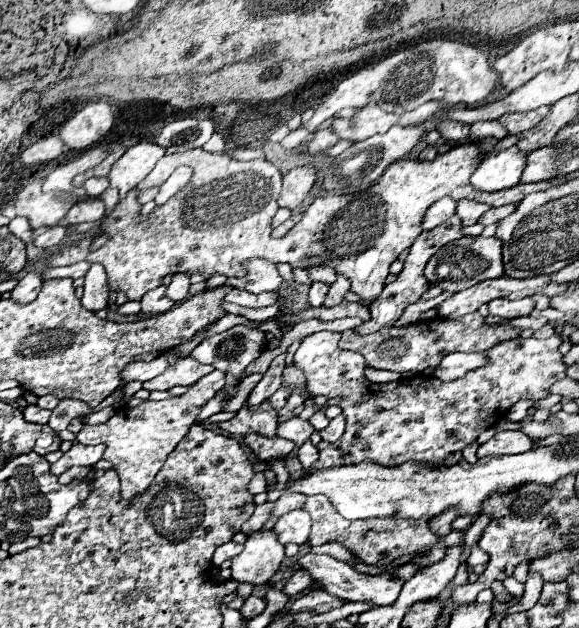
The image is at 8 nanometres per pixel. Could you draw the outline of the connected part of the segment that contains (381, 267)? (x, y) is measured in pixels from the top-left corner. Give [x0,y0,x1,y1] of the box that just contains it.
[47,142,555,306]

